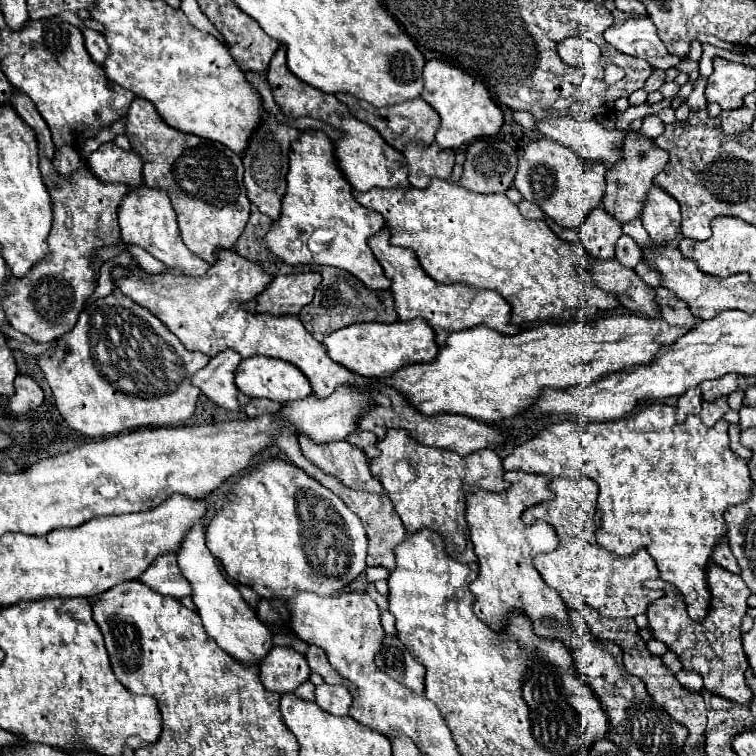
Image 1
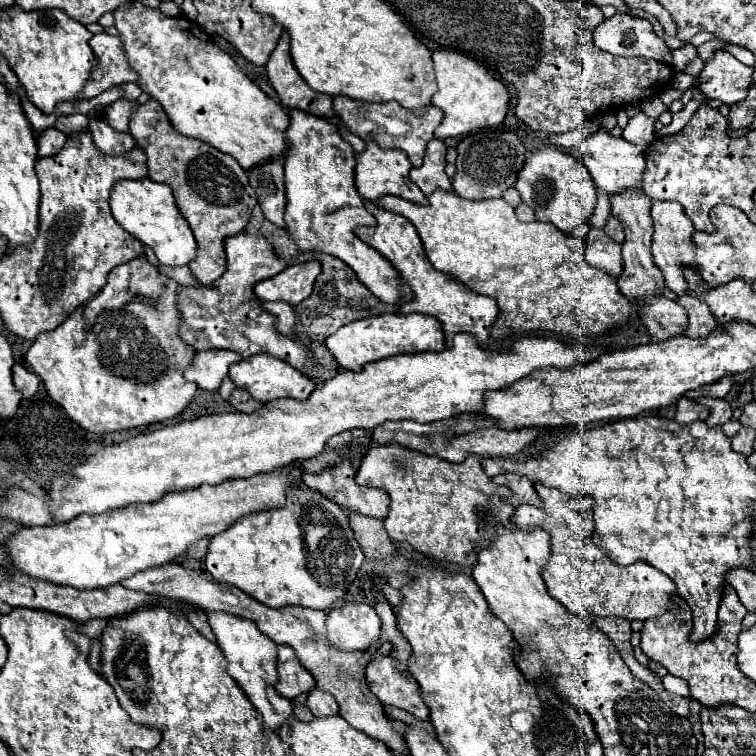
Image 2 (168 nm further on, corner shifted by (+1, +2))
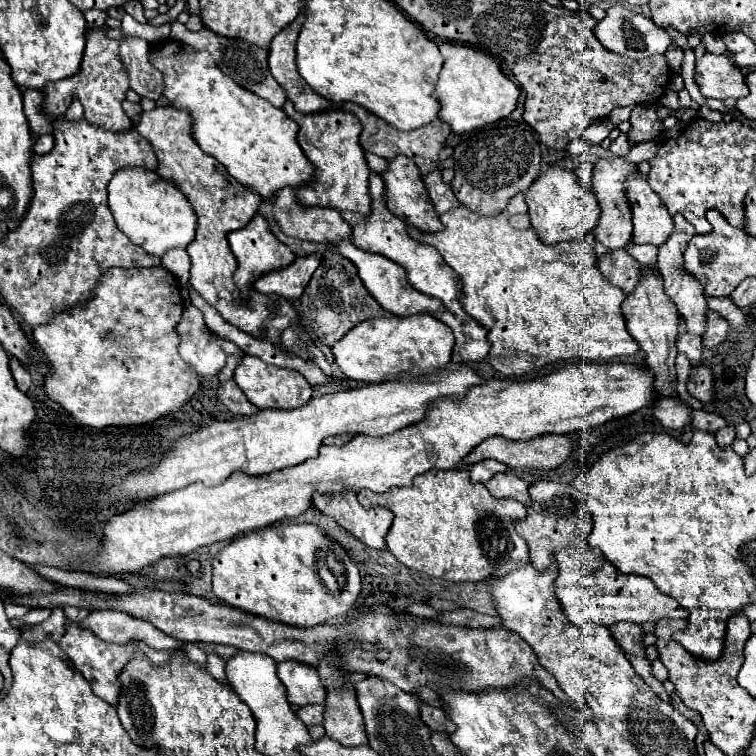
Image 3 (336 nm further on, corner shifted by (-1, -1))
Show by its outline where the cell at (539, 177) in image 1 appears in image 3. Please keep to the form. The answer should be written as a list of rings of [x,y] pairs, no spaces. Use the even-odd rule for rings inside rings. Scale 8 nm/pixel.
[[[548,168],[526,192],[526,204],[532,228],[544,244],[558,244],[564,240],[580,240],[584,234],[594,230],[600,218],[600,206],[594,194],[578,184],[574,172],[564,168]]]

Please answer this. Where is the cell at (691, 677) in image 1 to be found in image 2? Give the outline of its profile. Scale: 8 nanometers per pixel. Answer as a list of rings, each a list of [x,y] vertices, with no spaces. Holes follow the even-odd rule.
[[[666,675],[666,677],[662,677],[662,683],[664,683],[664,689],[670,691],[670,693],[676,693],[676,695],[682,695],[682,697],[688,697],[690,695],[688,683],[684,679],[680,679],[680,677]]]

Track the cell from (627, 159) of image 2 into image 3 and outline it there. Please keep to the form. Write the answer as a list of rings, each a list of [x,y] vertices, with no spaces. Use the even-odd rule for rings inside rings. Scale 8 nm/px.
[[[640,172],[628,180],[628,200],[632,204],[632,242],[662,246],[674,230],[672,216],[660,202],[660,198],[648,186],[648,180]]]

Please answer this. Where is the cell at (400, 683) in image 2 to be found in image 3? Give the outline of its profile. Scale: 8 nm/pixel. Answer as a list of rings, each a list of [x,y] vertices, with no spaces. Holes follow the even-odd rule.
[[[422,704],[422,710],[420,710],[424,722],[434,730],[434,732],[440,732],[440,734],[452,734],[456,730],[456,726],[448,720],[448,716],[444,714],[444,710],[440,708],[432,708],[428,704]]]

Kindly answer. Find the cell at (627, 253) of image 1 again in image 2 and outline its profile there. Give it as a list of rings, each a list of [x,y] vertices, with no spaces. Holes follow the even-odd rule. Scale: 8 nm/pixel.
[[[610,217],[608,223],[604,225],[604,231],[606,231],[606,235],[608,235],[612,241],[624,243],[624,231],[622,231],[622,225],[620,225],[618,221],[614,221],[612,217]]]

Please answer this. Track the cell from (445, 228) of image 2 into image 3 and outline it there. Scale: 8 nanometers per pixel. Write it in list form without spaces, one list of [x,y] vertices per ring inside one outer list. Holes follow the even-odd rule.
[[[466,206],[450,210],[440,216],[444,230],[438,234],[422,234],[410,226],[410,236],[422,244],[434,246],[446,264],[462,280],[462,304],[464,310],[476,318],[480,326],[488,330],[492,350],[488,362],[504,378],[520,378],[542,370],[548,364],[586,358],[592,362],[606,362],[612,358],[624,358],[638,352],[638,344],[626,330],[626,318],[622,314],[622,302],[626,294],[612,286],[596,266],[596,254],[586,240],[562,242],[546,246],[538,240],[536,232],[516,230],[508,226],[508,218],[498,214],[496,218],[470,212]]]

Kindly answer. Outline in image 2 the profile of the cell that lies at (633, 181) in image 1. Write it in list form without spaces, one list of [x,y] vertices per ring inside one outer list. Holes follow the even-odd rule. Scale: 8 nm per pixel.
[[[636,189],[636,191],[622,191],[622,193],[610,193],[608,195],[610,199],[610,215],[614,219],[618,219],[624,227],[624,233],[626,233],[626,241],[622,243],[622,259],[624,259],[624,271],[622,275],[618,277],[618,287],[620,291],[628,297],[628,299],[636,299],[640,295],[662,295],[662,289],[666,287],[664,285],[664,279],[662,279],[662,273],[658,271],[658,267],[654,265],[652,261],[652,255],[650,255],[650,245],[652,245],[652,219],[650,219],[650,205],[652,205],[652,199]]]

